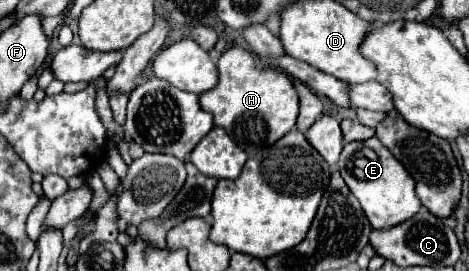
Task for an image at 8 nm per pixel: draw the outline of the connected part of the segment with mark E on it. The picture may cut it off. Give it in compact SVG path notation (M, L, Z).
M376 136L362 140L362 142L348 142L340 154L338 170L340 170L346 186L350 188L350 192L358 198L372 228L376 228L376 230L384 230L384 228L402 224L404 220L418 214L418 210L422 208L422 204L414 192L414 188L416 188L414 178L388 152L388 148L384 148L380 144L380 140Z

